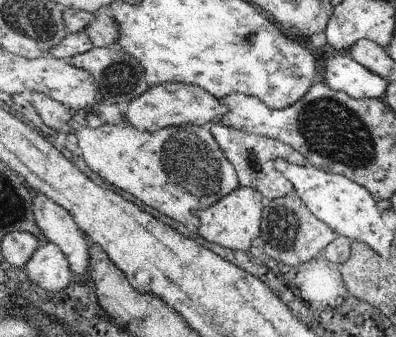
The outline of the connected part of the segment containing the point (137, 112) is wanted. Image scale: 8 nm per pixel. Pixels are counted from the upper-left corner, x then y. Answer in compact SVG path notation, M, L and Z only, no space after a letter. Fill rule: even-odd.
M164 83L149 86L146 92L137 96L130 102L124 115L125 123L146 132L156 132L166 127L180 125L200 125L208 122L216 122L225 115L228 110L213 94L205 88L186 83Z

